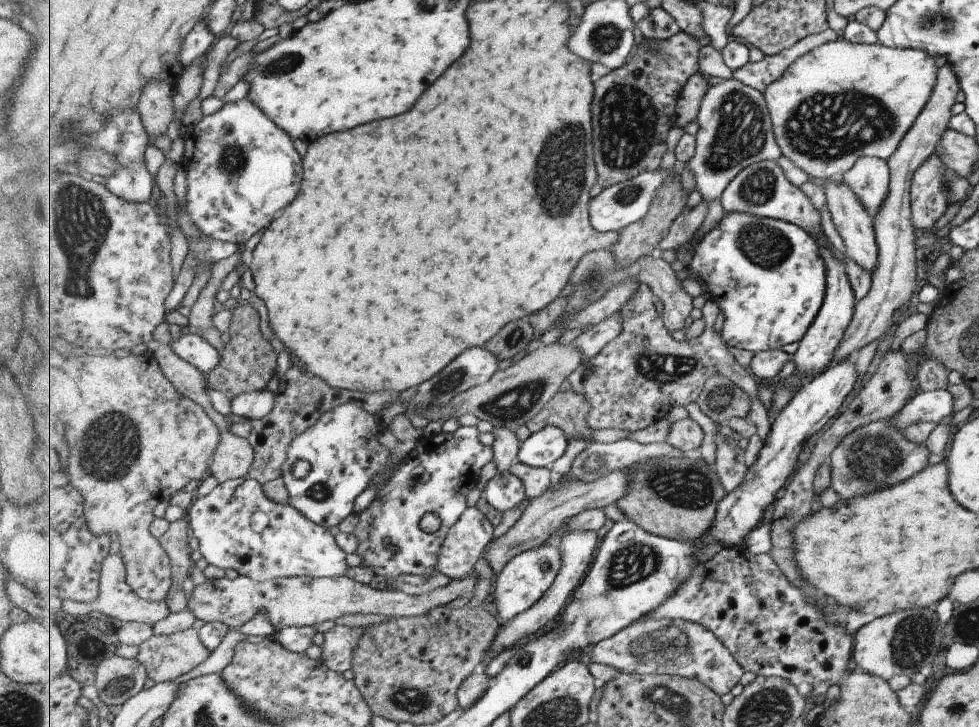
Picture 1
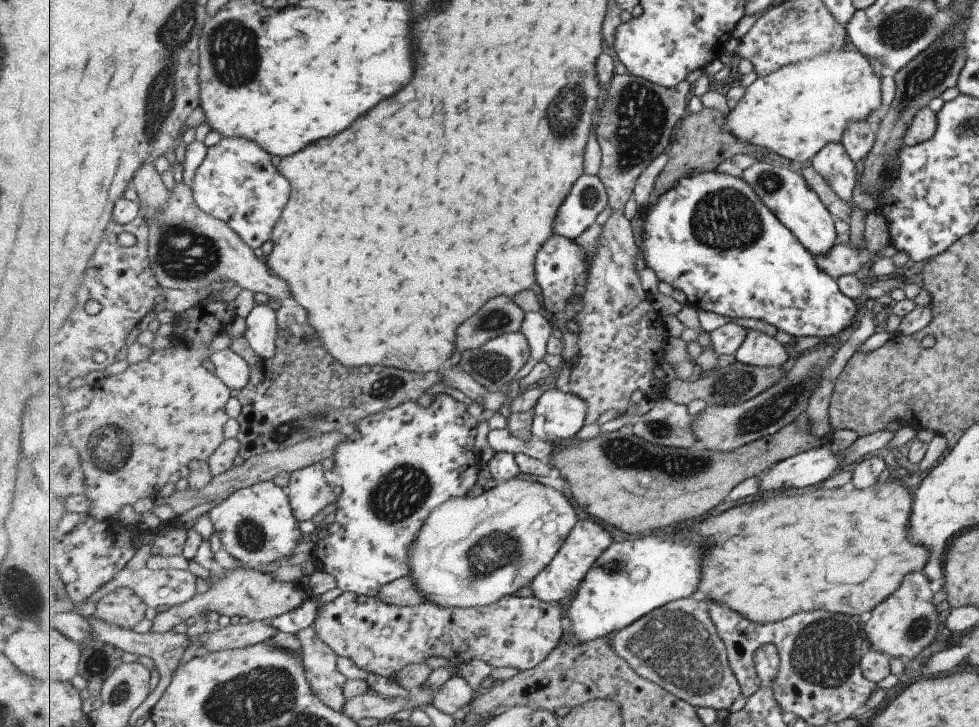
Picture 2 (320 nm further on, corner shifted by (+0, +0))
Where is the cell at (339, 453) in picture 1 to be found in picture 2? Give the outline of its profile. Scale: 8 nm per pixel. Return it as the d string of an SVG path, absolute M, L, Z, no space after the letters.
M319 463L296 470L283 490L289 496L289 504L297 522L317 516L317 512L331 502L329 494L338 494L333 476L323 471Z

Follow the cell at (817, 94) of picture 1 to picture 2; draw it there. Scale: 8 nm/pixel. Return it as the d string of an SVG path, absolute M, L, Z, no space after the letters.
M855 48L825 52L800 63L784 66L766 77L758 77L746 88L742 101L730 109L727 126L741 142L767 148L787 158L794 166L807 165L818 150L831 141L841 141L843 130L851 121L864 120L881 104L881 79L876 77L870 62Z

